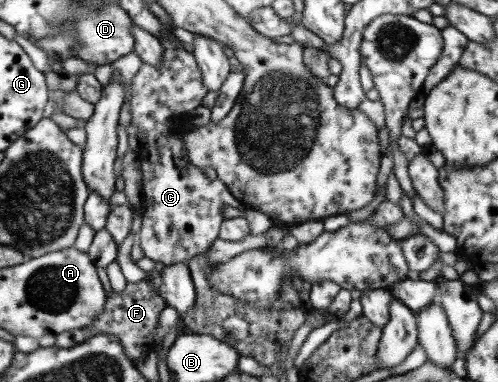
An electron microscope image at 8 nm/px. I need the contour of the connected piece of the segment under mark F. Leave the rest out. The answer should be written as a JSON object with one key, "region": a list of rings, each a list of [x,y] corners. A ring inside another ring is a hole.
{"region":[[[147,280],[138,283],[126,283],[125,289],[121,292],[112,292],[106,298],[106,305],[103,313],[93,321],[89,327],[81,330],[71,330],[69,332],[59,333],[56,336],[56,344],[61,348],[69,348],[79,345],[81,342],[97,335],[98,333],[112,333],[124,346],[125,355],[135,361],[150,350],[153,350],[154,331],[159,325],[161,311],[166,309],[165,300],[158,293],[157,287],[151,286]],[[157,292],[157,294],[152,294]]]}

